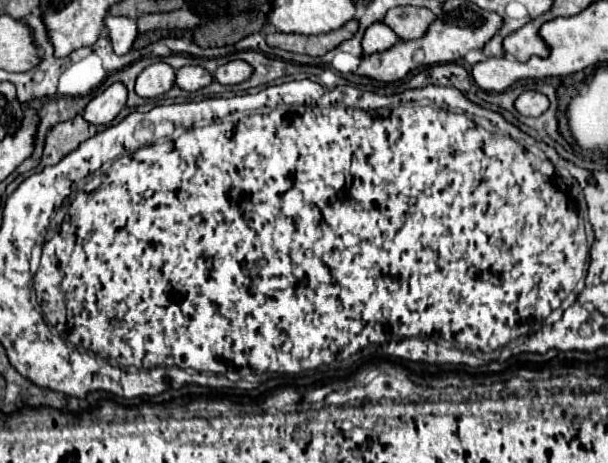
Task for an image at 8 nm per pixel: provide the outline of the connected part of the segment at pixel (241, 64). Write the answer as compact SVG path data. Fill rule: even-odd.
M237 59L237 61L229 61L221 67L217 67L213 77L221 85L237 85L237 83L243 83L245 79L249 79L251 73L253 73L253 67L249 63Z

